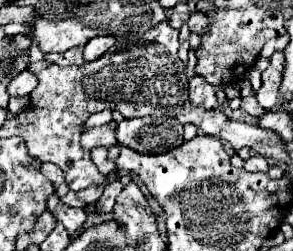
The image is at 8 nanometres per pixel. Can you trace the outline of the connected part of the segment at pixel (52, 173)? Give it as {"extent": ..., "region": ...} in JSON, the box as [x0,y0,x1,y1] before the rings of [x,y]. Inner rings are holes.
{"extent":[41,163,67,195],"region":[[[43,163],[43,165],[41,165],[41,173],[53,183],[53,187],[55,187],[55,191],[57,191],[59,195],[63,195],[63,193],[67,191],[65,181],[63,181],[63,175],[61,175],[61,169],[59,169],[57,165],[53,165],[53,163]]]}

